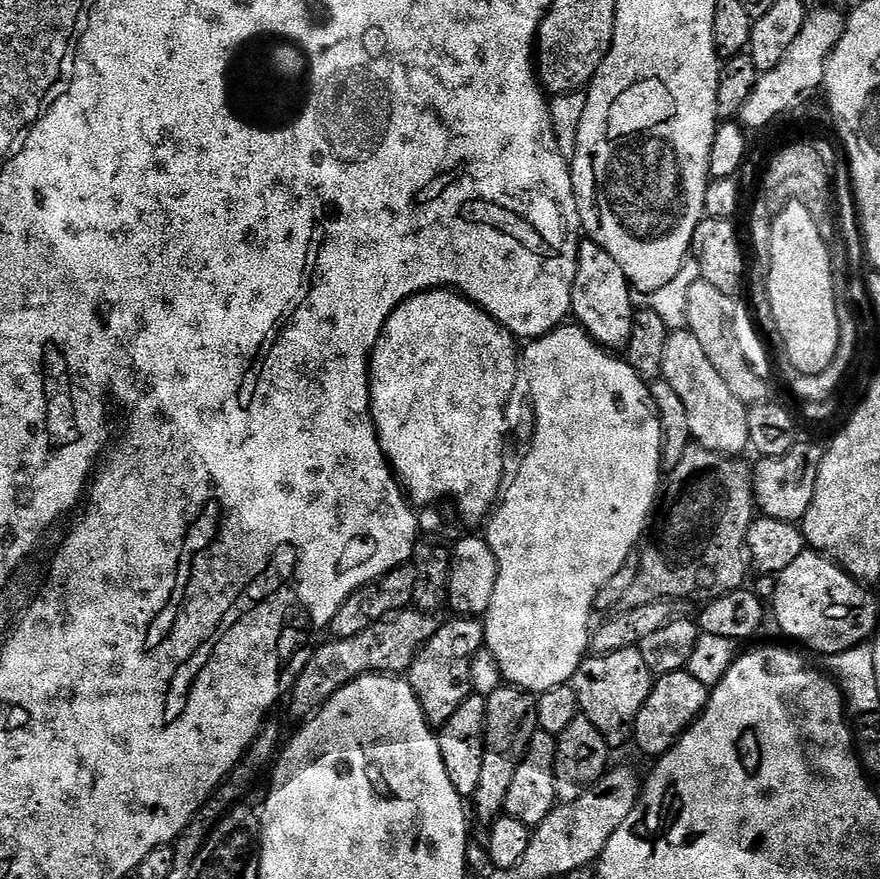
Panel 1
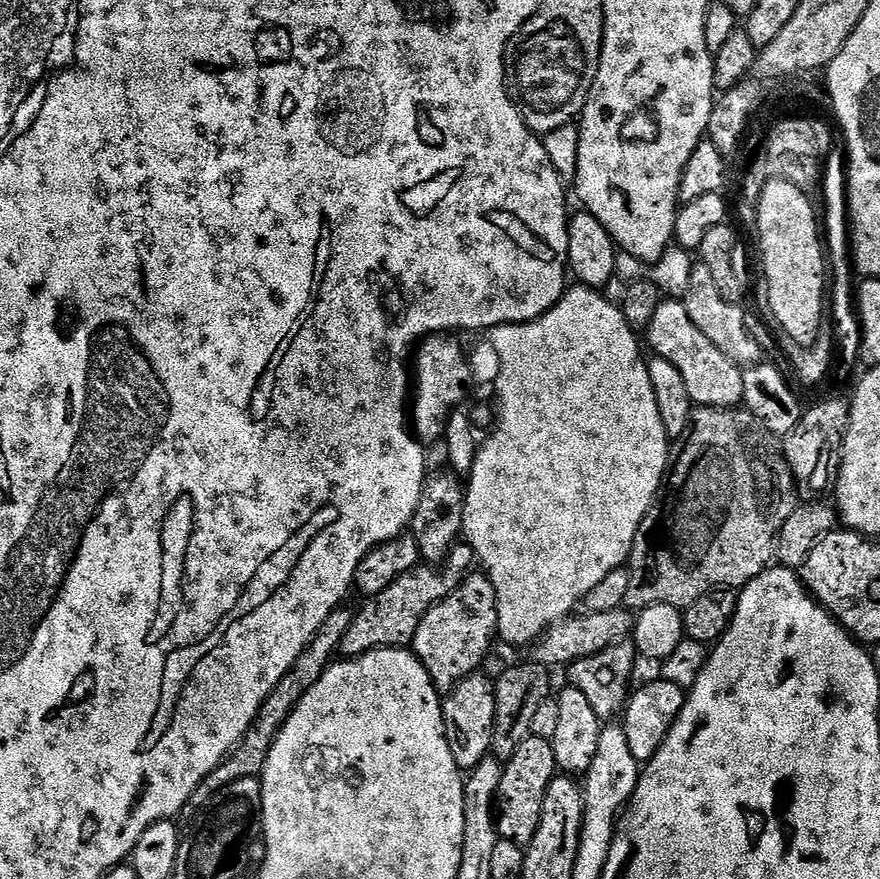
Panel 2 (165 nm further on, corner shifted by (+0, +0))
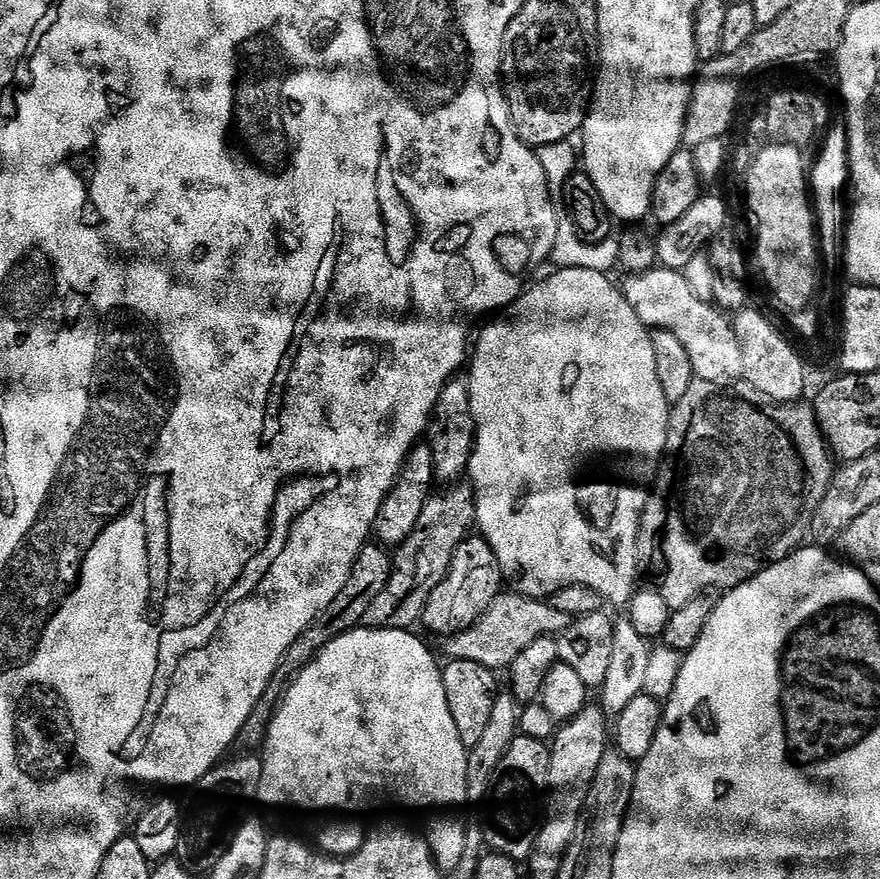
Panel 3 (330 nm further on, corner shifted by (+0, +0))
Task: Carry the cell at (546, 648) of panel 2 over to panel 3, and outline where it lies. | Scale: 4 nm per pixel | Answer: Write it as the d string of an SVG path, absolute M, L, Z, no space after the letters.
M502 594L482 614L474 624L464 632L455 632L452 636L443 637L445 657L448 660L469 660L493 670L507 669L530 646L543 636L559 637L572 625L573 617L567 616L560 608L555 608L552 602L540 598L529 598L519 594Z

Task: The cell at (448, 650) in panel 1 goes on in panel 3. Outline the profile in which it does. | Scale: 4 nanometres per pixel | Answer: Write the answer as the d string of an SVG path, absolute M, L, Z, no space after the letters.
M470 534L458 545L452 555L452 562L444 581L437 586L430 598L424 601L424 624L440 638L452 636L455 632L464 632L478 622L482 614L486 614L489 606L502 595L500 588L506 584L506 577L500 569L500 559L488 545L487 540L479 534Z

